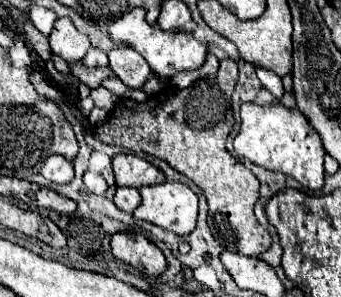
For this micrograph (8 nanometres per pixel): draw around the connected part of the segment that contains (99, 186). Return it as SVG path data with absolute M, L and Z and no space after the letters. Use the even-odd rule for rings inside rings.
M85 171L83 183L85 183L87 189L89 189L91 193L95 193L95 195L105 195L105 191L107 191L107 183L105 183L105 179L103 179L99 173Z

